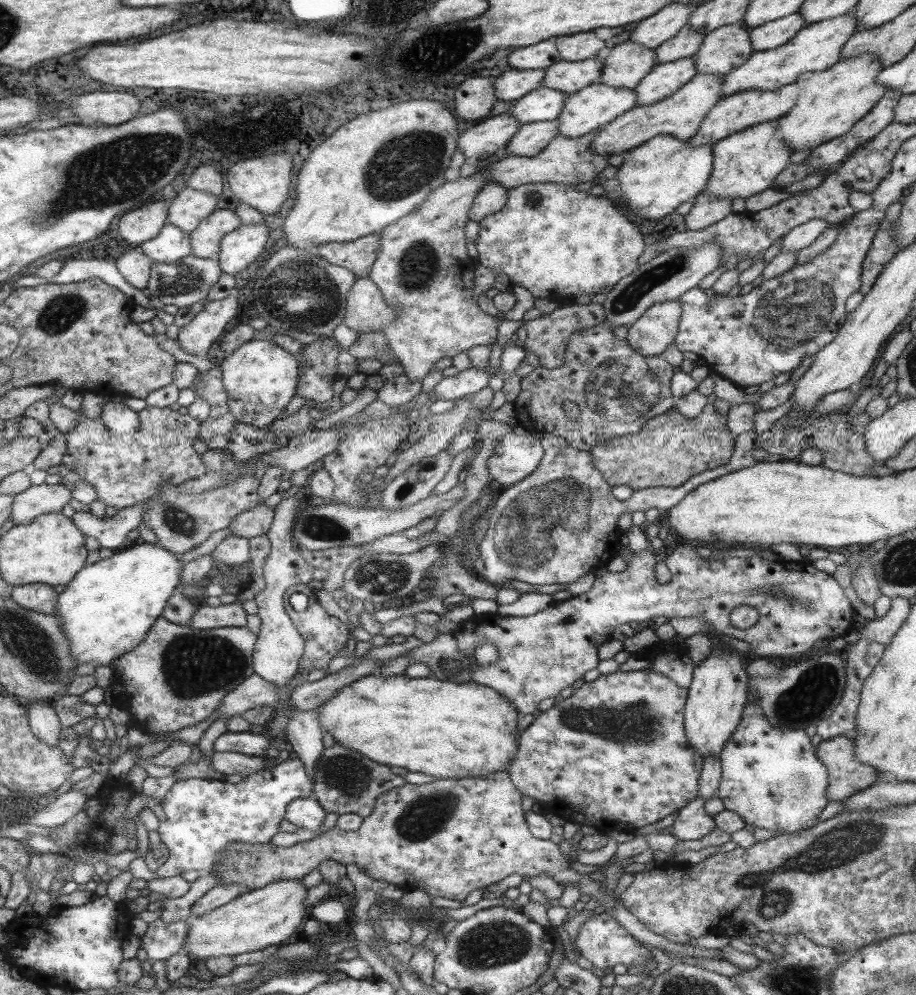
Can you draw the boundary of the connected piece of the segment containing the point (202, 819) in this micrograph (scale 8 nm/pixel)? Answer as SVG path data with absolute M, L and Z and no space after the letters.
M295 756L292 757L286 762L282 762L278 764L278 766L272 768L271 770L262 770L258 771L246 778L243 778L239 783L233 784L229 783L227 780L218 780L218 779L180 779L176 781L166 795L165 799L162 799L160 804L166 813L166 820L164 822L160 822L160 828L158 828L157 832L160 833L160 838L162 842L166 844L169 850L169 857L164 864L162 864L158 870L155 872L160 878L170 878L172 876L181 875L182 872L188 872L189 870L197 870L201 873L206 873L210 871L210 868L214 868L216 864L218 864L218 860L222 860L222 856L226 854L230 847L232 847L233 843L249 843L249 844L269 844L270 839L272 839L275 835L280 832L280 823L285 819L288 815L288 806L289 803L293 803L294 800L299 800L302 798L308 798L313 794L313 781L310 780L309 773L305 770L305 765Z

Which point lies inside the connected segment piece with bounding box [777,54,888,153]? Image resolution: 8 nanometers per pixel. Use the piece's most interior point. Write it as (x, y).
(831, 102)

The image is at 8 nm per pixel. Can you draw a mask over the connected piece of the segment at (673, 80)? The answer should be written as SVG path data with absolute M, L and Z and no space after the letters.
M694 55L674 62L658 63L635 88L638 92L637 106L656 104L671 97L689 83L690 79L695 78L698 70Z

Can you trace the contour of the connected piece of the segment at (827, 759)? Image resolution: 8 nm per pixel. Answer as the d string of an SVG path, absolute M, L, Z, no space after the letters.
M836 736L831 740L822 741L816 747L817 756L826 764L829 772L829 800L842 800L856 794L858 791L864 791L878 781L880 774L876 772L873 765L868 765L858 760L854 754L854 740L846 736Z

